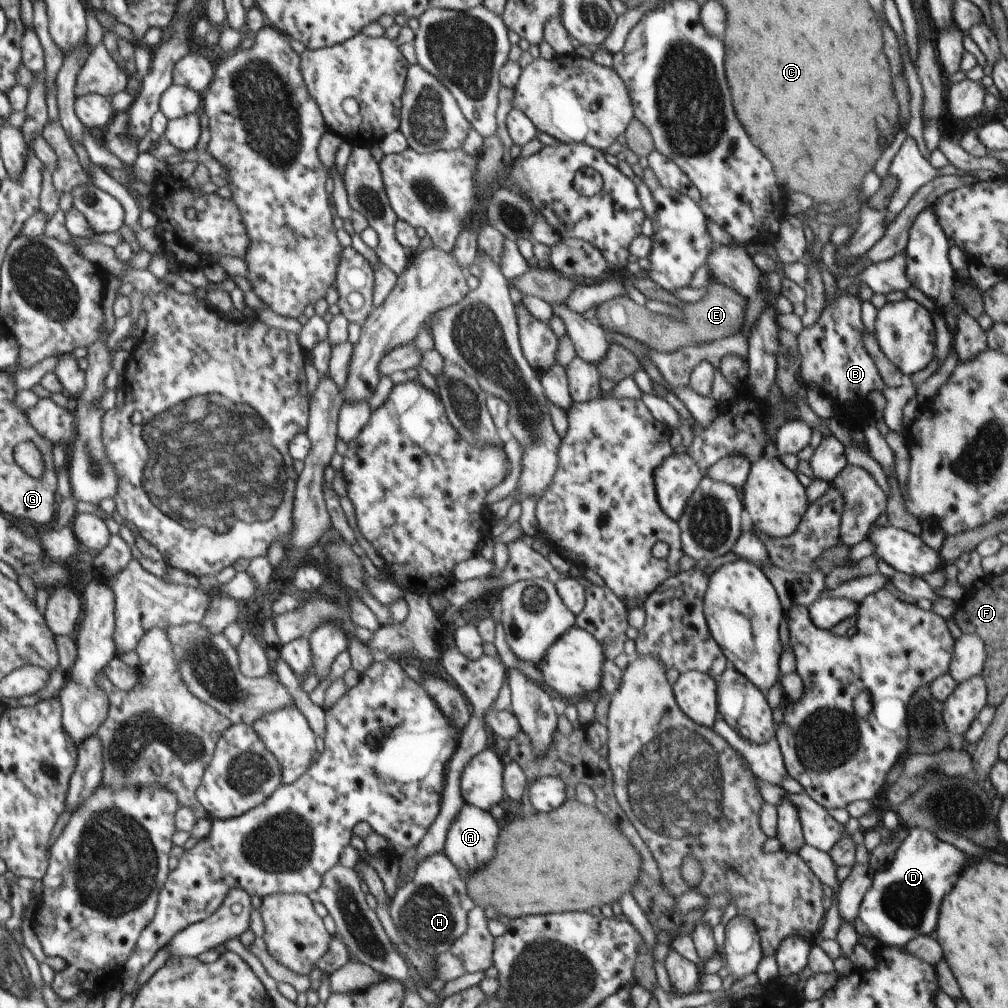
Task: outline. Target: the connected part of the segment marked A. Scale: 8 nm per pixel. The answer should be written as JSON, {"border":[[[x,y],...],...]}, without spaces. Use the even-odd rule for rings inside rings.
{"border":[[[465,803],[460,808],[458,816],[450,822],[450,828],[446,834],[445,854],[463,875],[474,872],[474,870],[486,866],[494,858],[498,832],[500,832],[500,827],[488,810],[481,810]]]}

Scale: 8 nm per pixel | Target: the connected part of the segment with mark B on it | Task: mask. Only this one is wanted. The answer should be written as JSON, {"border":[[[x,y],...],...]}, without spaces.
{"border":[[[849,294],[835,298],[832,304],[827,304],[823,309],[816,324],[810,327],[804,327],[802,332],[797,336],[797,344],[801,356],[800,377],[802,382],[805,383],[806,389],[809,390],[808,385],[816,384],[822,390],[821,392],[823,394],[836,398],[838,402],[846,406],[859,402],[868,403],[866,399],[870,392],[878,390],[878,392],[882,393],[882,390],[885,388],[885,384],[878,370],[876,370],[875,361],[866,352],[866,348],[862,348],[864,344],[860,342],[862,340],[862,334],[866,331],[861,318],[861,303],[856,295]]]}

